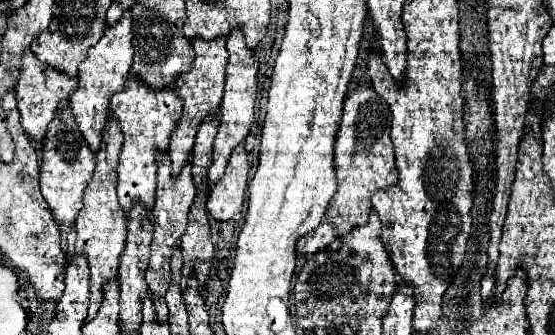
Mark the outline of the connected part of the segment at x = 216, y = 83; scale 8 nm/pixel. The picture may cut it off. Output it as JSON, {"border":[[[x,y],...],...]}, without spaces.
{"border":[[[201,37],[193,39],[193,49],[195,49],[195,59],[189,71],[181,73],[175,81],[175,91],[179,93],[179,97],[183,99],[183,115],[171,135],[169,141],[169,157],[173,163],[173,173],[177,175],[181,171],[181,167],[185,165],[187,157],[191,155],[193,149],[193,141],[197,135],[197,129],[201,125],[201,121],[221,105],[221,95],[223,95],[223,85],[225,85],[225,67],[227,67],[227,59],[229,53],[225,49],[225,37],[215,37],[211,41],[205,41]]]}

